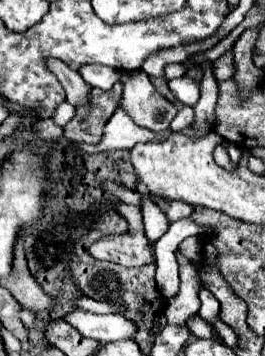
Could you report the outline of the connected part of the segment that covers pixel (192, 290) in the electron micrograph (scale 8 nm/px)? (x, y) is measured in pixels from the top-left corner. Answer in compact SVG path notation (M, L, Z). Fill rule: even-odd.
M177 254L177 258L179 258L179 262L181 262L181 270L179 270L181 288L179 288L177 296L167 302L167 308L165 308L167 322L173 324L173 326L185 324L187 316L195 314L195 312L201 308L199 290L203 290L203 282L199 280L197 270L195 270L183 256Z

